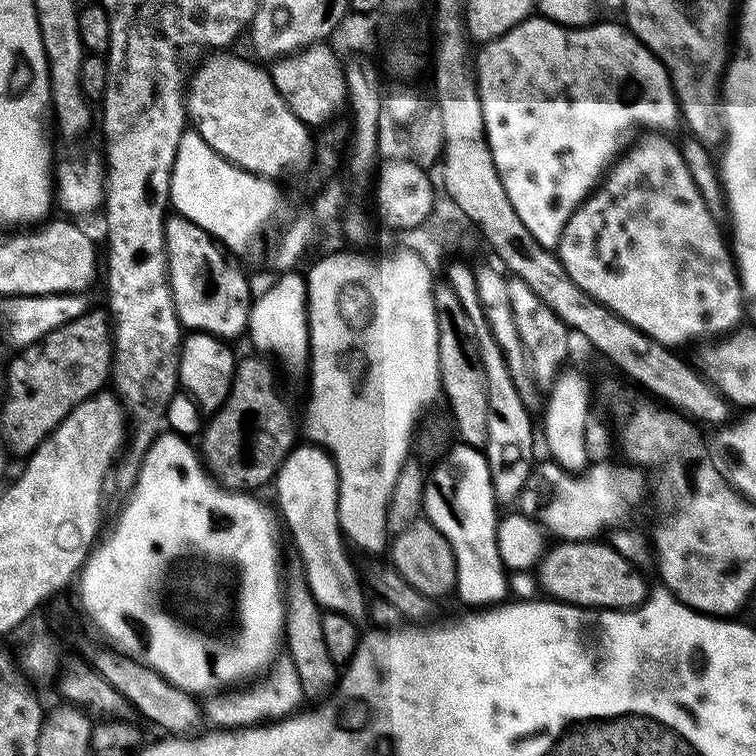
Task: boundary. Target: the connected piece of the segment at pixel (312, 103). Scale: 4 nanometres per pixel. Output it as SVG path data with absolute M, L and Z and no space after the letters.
M321 42L311 44L291 55L285 55L271 61L270 71L272 81L282 94L282 98L294 110L294 114L303 124L315 126L315 124L331 125L331 120L345 111L348 101L347 80L344 77L344 64L341 57L336 57L332 48Z

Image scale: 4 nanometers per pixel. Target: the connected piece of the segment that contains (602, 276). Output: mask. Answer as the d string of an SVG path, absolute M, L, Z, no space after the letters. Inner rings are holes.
M656 138L652 148L656 152L636 152L629 150L617 159L616 163L608 169L603 180L600 181L597 189L592 195L587 196L574 210L570 222L562 230L562 238L558 255L560 261L566 266L566 270L574 278L584 276L582 287L588 295L593 296L601 304L605 304L611 312L622 317L625 322L632 324L640 332L644 332L650 338L654 338L659 344L669 346L680 346L676 344L688 344L691 340L707 341L709 338L720 338L725 334L741 327L746 316L746 297L742 287L741 277L738 275L737 265L730 251L729 241L720 233L717 217L712 215L711 210L702 202L702 194L698 194L698 186L694 186L694 178L690 178L690 170L686 170L686 162L682 158L679 147L673 146L669 152L664 152L668 148L667 139ZM620 283L624 283L624 288L632 292L632 296L616 296L620 292Z

